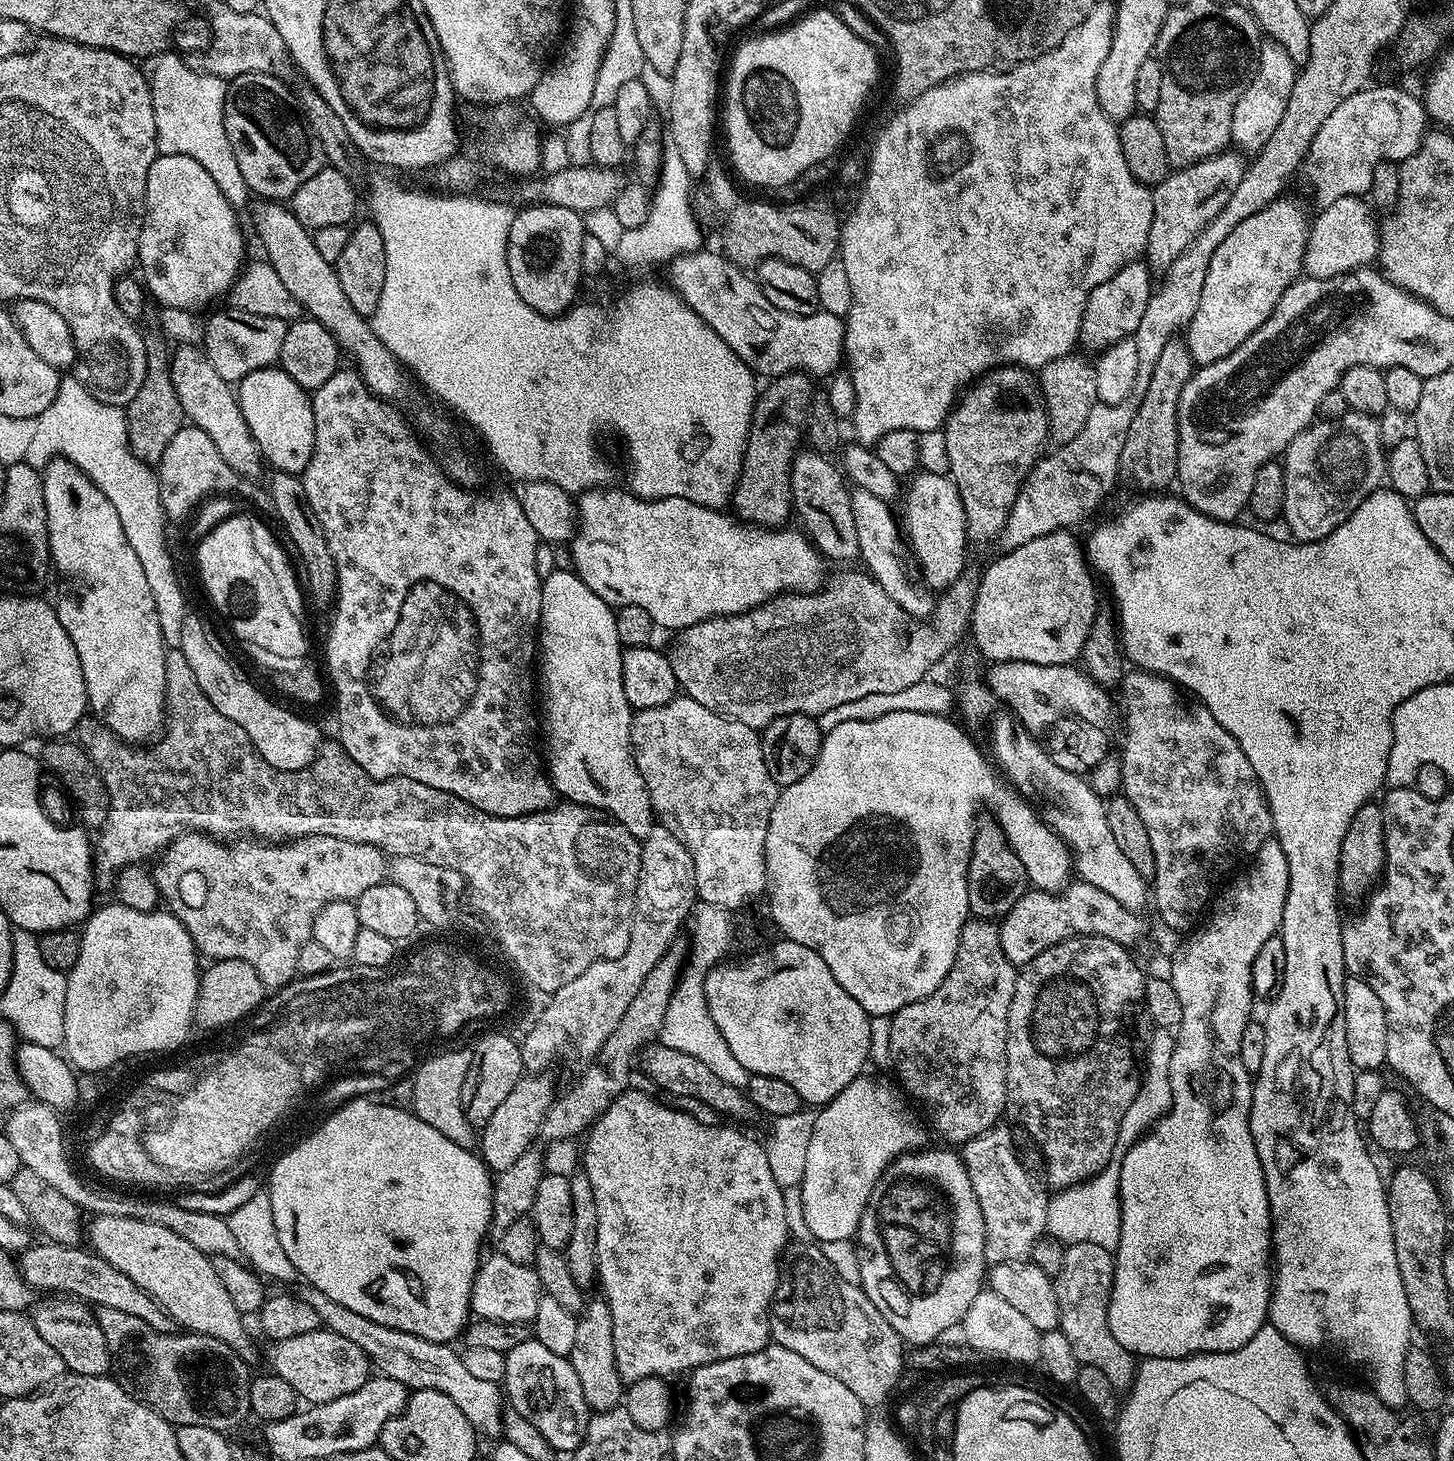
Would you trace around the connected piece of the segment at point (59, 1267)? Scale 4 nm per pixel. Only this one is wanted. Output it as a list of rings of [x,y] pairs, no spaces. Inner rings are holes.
[[[36,1242],[25,1252],[19,1253],[18,1267],[20,1276],[34,1290],[40,1288],[44,1294],[60,1294],[65,1292],[65,1297],[75,1298],[88,1306],[96,1308],[109,1308],[110,1310],[123,1310],[125,1314],[134,1314],[134,1318],[142,1318],[146,1326],[154,1326],[159,1332],[176,1332],[178,1326],[170,1314],[162,1307],[154,1297],[146,1294],[138,1282],[126,1278],[122,1270],[114,1270],[110,1262],[106,1262],[95,1252],[87,1247],[78,1248],[73,1244],[59,1244],[51,1242]]]

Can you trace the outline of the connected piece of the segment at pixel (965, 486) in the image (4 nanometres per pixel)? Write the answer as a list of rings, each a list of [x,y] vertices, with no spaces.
[[[1009,366],[1007,368],[994,368],[984,373],[979,380],[971,386],[963,389],[962,395],[957,399],[953,409],[948,413],[942,431],[946,438],[946,457],[949,458],[949,470],[947,475],[951,476],[953,482],[958,486],[958,494],[962,498],[962,506],[966,514],[966,536],[976,544],[984,544],[987,540],[995,541],[1000,533],[1004,531],[1004,523],[1008,520],[1010,510],[1014,506],[1014,498],[1018,498],[1020,488],[1024,480],[1032,472],[1032,467],[1037,460],[1041,459],[1045,451],[1044,443],[1049,443],[1050,433],[1048,431],[1048,407],[1044,405],[1044,394],[1040,391],[1039,379],[1029,369]]]

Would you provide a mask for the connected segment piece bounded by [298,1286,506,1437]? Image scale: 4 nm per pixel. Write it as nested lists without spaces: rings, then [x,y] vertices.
[[[304,1286],[298,1292],[301,1300],[310,1302],[314,1314],[318,1314],[321,1325],[334,1334],[342,1334],[349,1342],[354,1342],[362,1354],[368,1356],[369,1365],[379,1375],[402,1382],[409,1390],[438,1390],[438,1394],[446,1394],[462,1414],[466,1414],[466,1422],[476,1429],[481,1437],[497,1436],[504,1431],[505,1397],[500,1384],[485,1382],[466,1371],[462,1366],[462,1355],[452,1349],[451,1343],[435,1344],[426,1338],[418,1338],[418,1334],[406,1334],[406,1330],[398,1330],[390,1326],[382,1326],[378,1322],[370,1322],[370,1318],[362,1318],[355,1310],[346,1310],[334,1302],[334,1298],[326,1298],[322,1290]]]

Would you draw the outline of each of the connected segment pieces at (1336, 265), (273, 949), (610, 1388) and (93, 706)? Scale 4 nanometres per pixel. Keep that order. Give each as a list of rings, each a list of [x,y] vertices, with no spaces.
[[[1347,196],[1319,209],[1320,217],[1311,221],[1304,251],[1303,271],[1309,277],[1325,280],[1342,276],[1371,265],[1377,259],[1380,250],[1378,224],[1375,219],[1372,221],[1373,209],[1364,202],[1359,196]]]
[[[184,832],[160,853],[151,874],[156,879],[167,911],[186,926],[201,957],[209,956],[207,959],[212,962],[247,962],[254,966],[265,989],[277,990],[292,983],[297,975],[298,954],[302,954],[302,946],[312,939],[316,915],[330,902],[355,902],[359,896],[366,894],[366,890],[370,890],[370,886],[385,883],[389,863],[389,857],[378,846],[346,842],[346,838],[303,836],[300,840],[287,842],[257,842],[244,838],[228,843],[206,832]]]
[[[603,1298],[589,1299],[576,1321],[578,1331],[574,1337],[574,1350],[570,1357],[574,1374],[582,1386],[582,1398],[586,1398],[593,1413],[619,1408],[626,1392],[625,1381],[620,1379],[614,1358],[614,1318],[610,1306]]]
[[[53,458],[47,461],[43,469],[44,497],[46,498],[46,522],[48,523],[48,551],[51,563],[54,565],[54,572],[60,575],[60,593],[54,599],[54,607],[58,614],[58,622],[62,622],[63,629],[70,636],[70,642],[74,642],[74,650],[78,650],[78,662],[82,664],[82,678],[86,682],[86,694],[88,695],[88,707],[91,715],[95,716],[101,724],[119,736],[129,746],[144,746],[155,741],[161,735],[166,715],[166,703],[164,704],[164,687],[168,684],[168,660],[164,657],[166,645],[162,626],[158,622],[158,610],[154,610],[154,594],[150,594],[150,586],[146,583],[146,573],[142,571],[142,565],[138,563],[138,554],[130,542],[126,542],[126,533],[122,531],[122,522],[118,522],[118,514],[114,506],[102,490],[90,479],[86,473],[74,462],[63,458]]]

